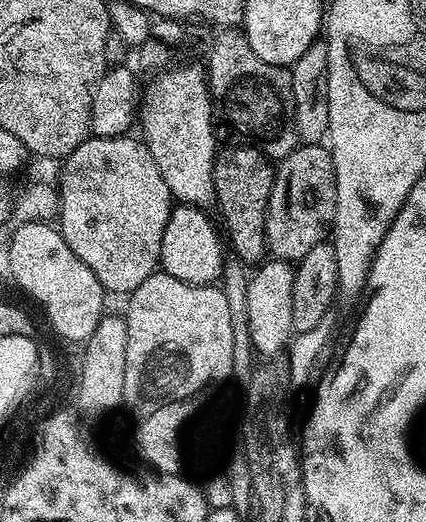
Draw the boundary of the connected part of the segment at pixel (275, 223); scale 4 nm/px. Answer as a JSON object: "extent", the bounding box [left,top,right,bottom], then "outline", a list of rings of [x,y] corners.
{"extent":[265,143,336,263],"outline":[[[304,143],[294,149],[284,158],[281,158],[281,161],[277,164],[275,168],[274,181],[273,185],[270,188],[269,193],[269,203],[266,208],[266,217],[265,217],[265,241],[267,252],[275,259],[281,259],[289,263],[296,263],[300,258],[303,258],[304,255],[311,250],[312,247],[319,245],[323,242],[323,237],[326,233],[329,232],[331,225],[333,224],[333,219],[335,215],[335,201],[336,201],[336,179],[335,179],[335,163],[331,157],[331,153],[327,146],[324,146],[320,143]]]}

